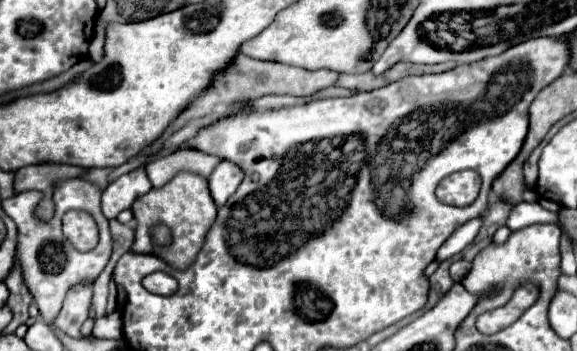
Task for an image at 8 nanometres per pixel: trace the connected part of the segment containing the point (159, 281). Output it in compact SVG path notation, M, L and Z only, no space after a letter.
M154 272L142 281L143 286L151 293L169 296L178 290L178 282L164 272Z

